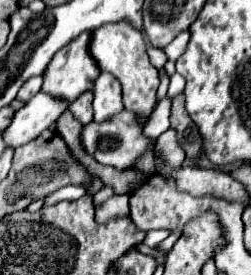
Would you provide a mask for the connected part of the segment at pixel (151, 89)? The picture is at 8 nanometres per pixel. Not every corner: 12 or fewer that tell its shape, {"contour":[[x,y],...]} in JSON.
{"contour":[[127,19],[91,35],[89,53],[145,123],[159,73]]}

